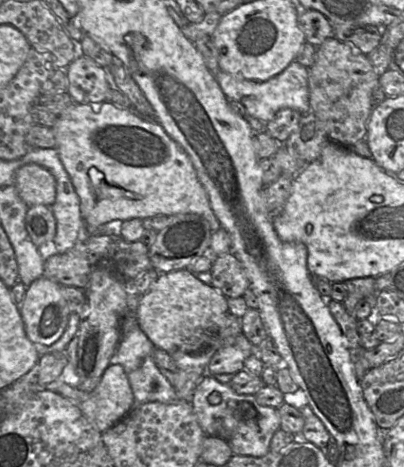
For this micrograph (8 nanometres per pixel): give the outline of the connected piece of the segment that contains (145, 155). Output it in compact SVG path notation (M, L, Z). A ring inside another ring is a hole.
M112 102L72 103L51 127L56 150L80 199L80 210L89 233L114 220L132 218L146 220L157 215L194 213L205 218L211 230L222 228L201 185L196 170L186 152L155 120L148 120L138 112L118 107Z

